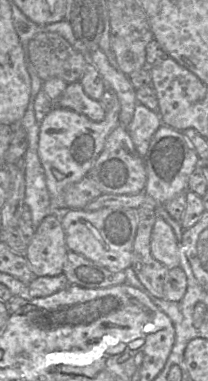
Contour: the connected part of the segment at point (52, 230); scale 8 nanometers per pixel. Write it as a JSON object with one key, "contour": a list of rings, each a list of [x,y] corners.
{"contour":[[[49,215],[35,231],[25,257],[35,279],[55,278],[63,275],[69,254],[61,215]]]}

